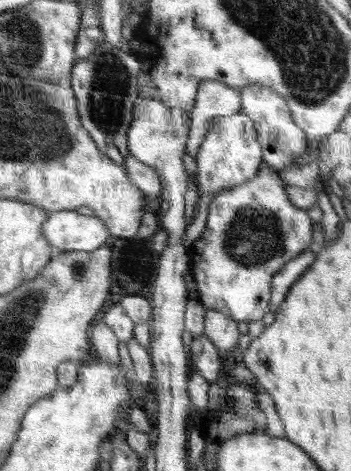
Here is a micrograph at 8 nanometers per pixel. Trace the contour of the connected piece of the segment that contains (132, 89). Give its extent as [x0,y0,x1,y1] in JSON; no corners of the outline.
[72,39,141,168]

